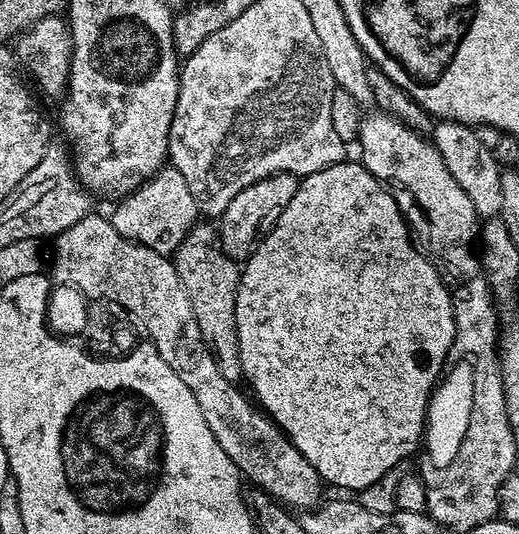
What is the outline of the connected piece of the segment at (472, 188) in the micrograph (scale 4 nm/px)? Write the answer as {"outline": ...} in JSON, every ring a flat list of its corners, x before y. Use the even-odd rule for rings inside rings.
{"outline":[[441,120,434,123,431,139,439,150,443,162,447,162,447,170,451,170,451,178,459,182,459,187,471,198,471,206,475,206,478,218,497,218,503,210,503,189,500,185,502,165,497,165,493,152,481,141,476,127,460,124,458,120]]}

